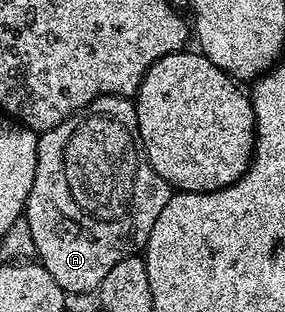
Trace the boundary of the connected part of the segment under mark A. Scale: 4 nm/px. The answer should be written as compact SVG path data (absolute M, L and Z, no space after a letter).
M106 95L94 99L84 109L77 109L62 124L39 134L34 183L22 217L30 227L35 256L54 275L54 283L68 295L95 294L102 279L106 279L117 263L139 254L147 245L154 222L162 215L162 207L166 207L172 194L162 175L150 167L140 138L135 104L127 97Z

